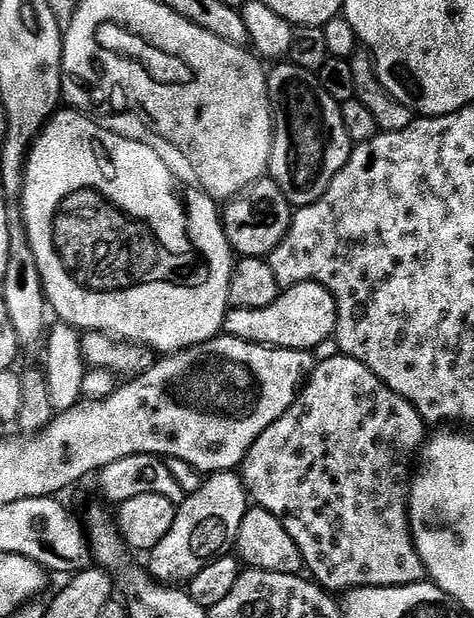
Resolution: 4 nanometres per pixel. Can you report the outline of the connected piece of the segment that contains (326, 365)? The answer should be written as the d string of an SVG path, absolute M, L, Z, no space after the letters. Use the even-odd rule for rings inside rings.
M336 356L326 362L318 361L313 369L307 385L298 393L291 408L271 428L267 428L255 440L255 444L247 452L245 461L239 470L239 477L245 484L246 491L254 503L260 509L271 512L271 516L278 518L287 530L287 536L295 540L295 544L301 553L304 569L311 575L312 581L325 587L330 592L350 592L362 590L365 586L410 586L416 582L426 581L425 565L417 556L417 549L413 544L413 538L409 529L409 503L407 501L407 487L411 482L411 467L415 462L415 455L422 449L426 441L427 424L419 416L419 412L408 402L403 400L391 388L379 380L365 365L354 358Z

